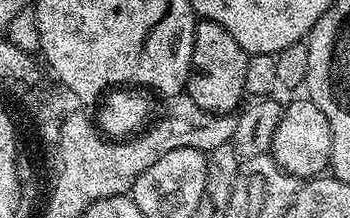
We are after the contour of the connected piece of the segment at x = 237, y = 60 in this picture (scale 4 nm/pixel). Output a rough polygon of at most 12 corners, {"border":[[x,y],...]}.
{"border":[[211,20],[194,25],[185,95],[233,113],[250,56]]}

